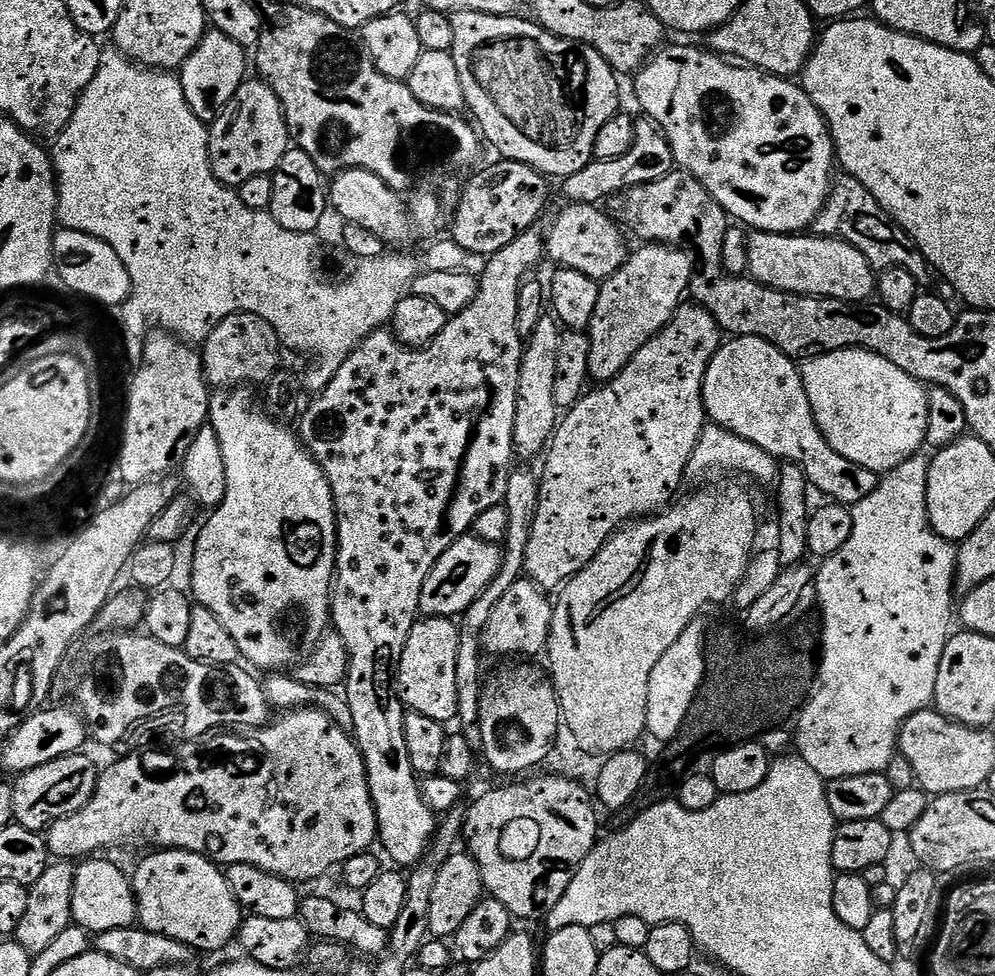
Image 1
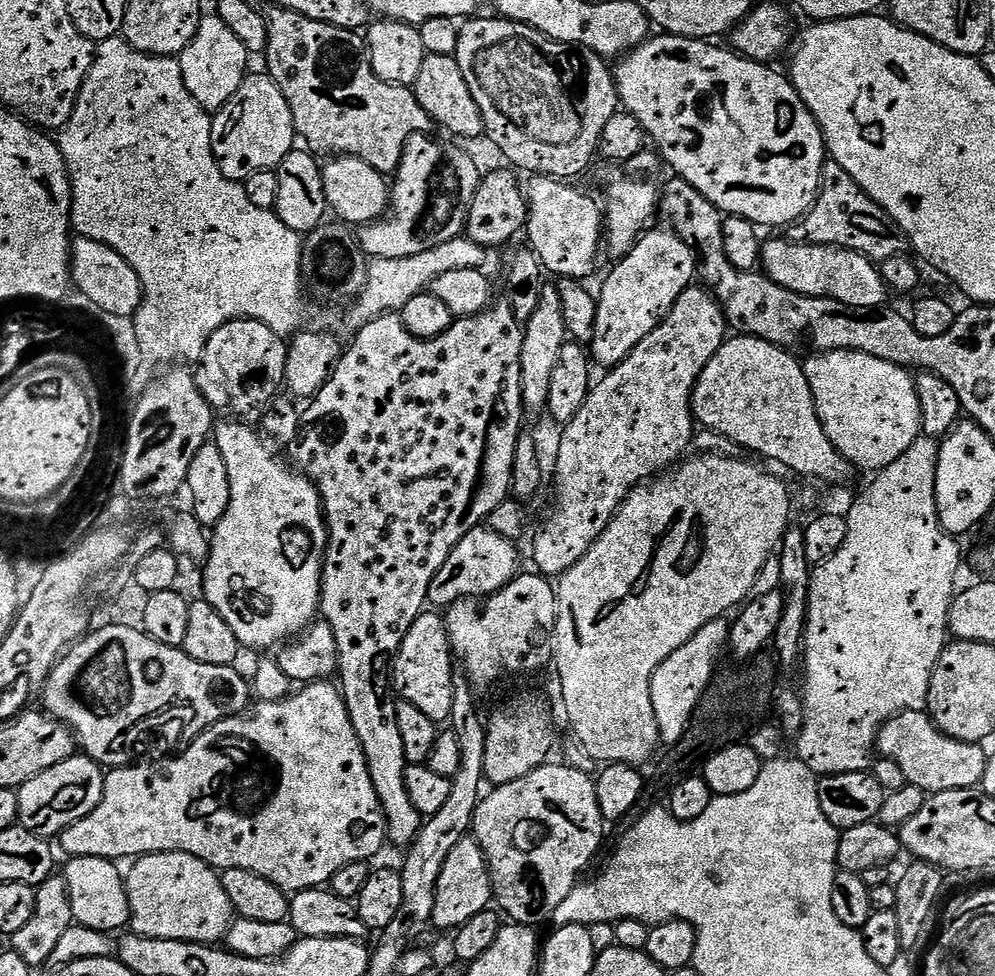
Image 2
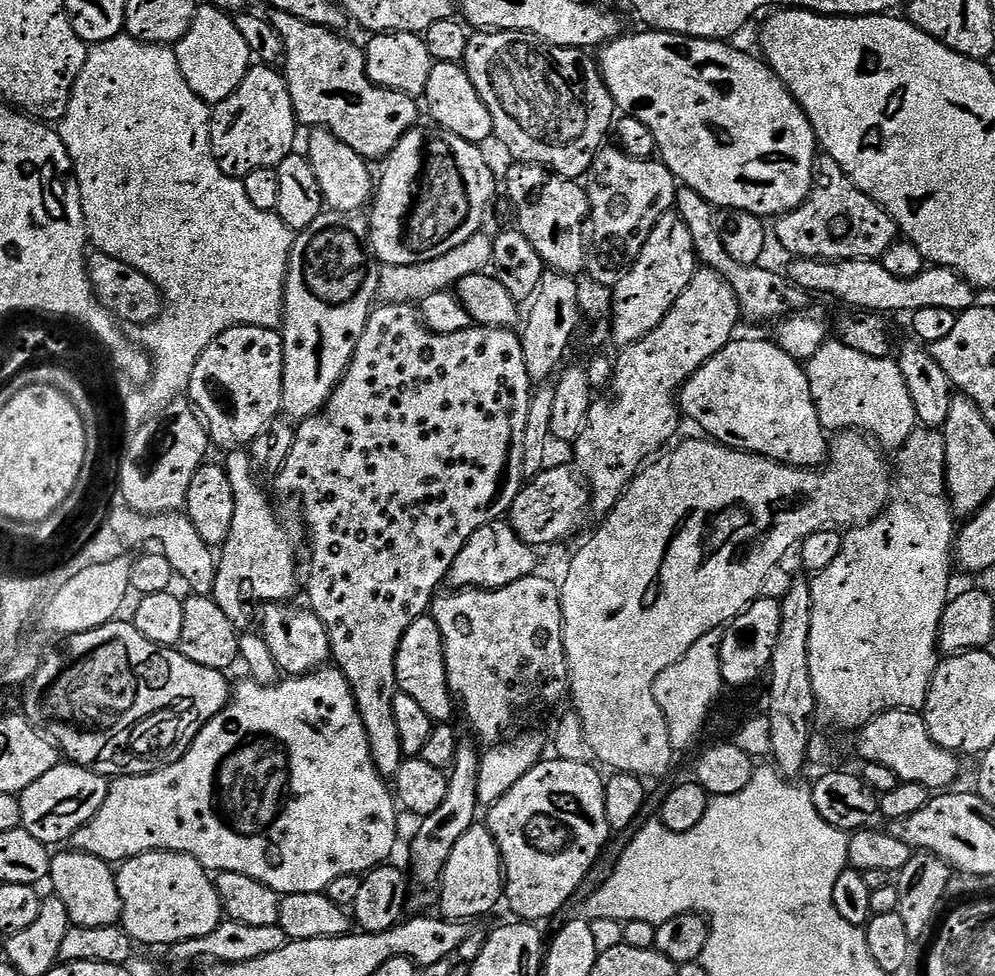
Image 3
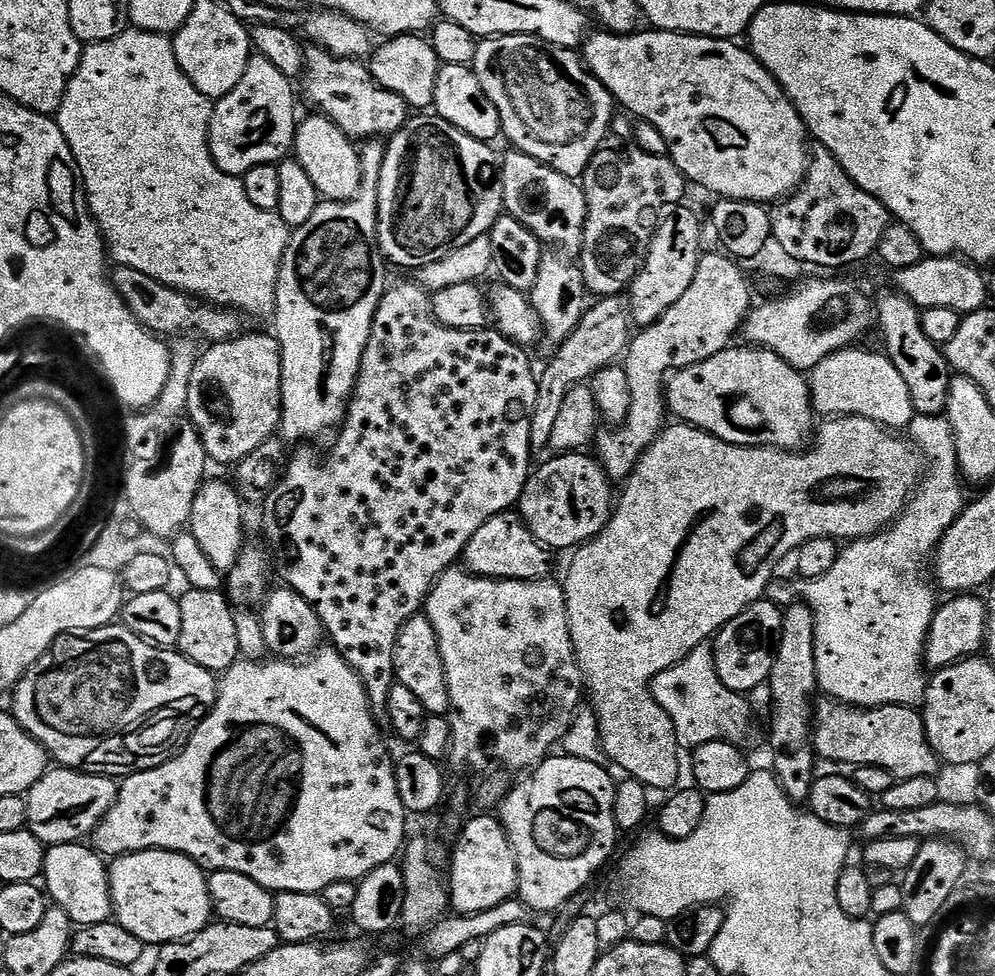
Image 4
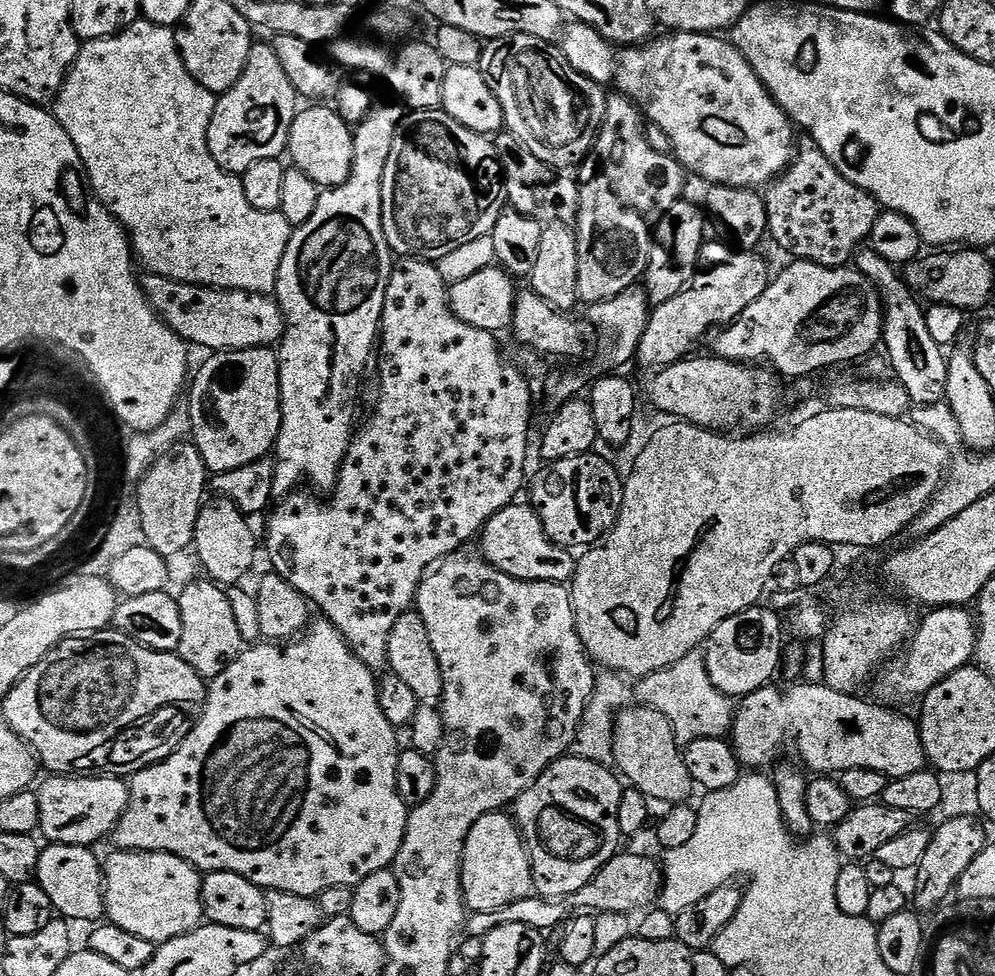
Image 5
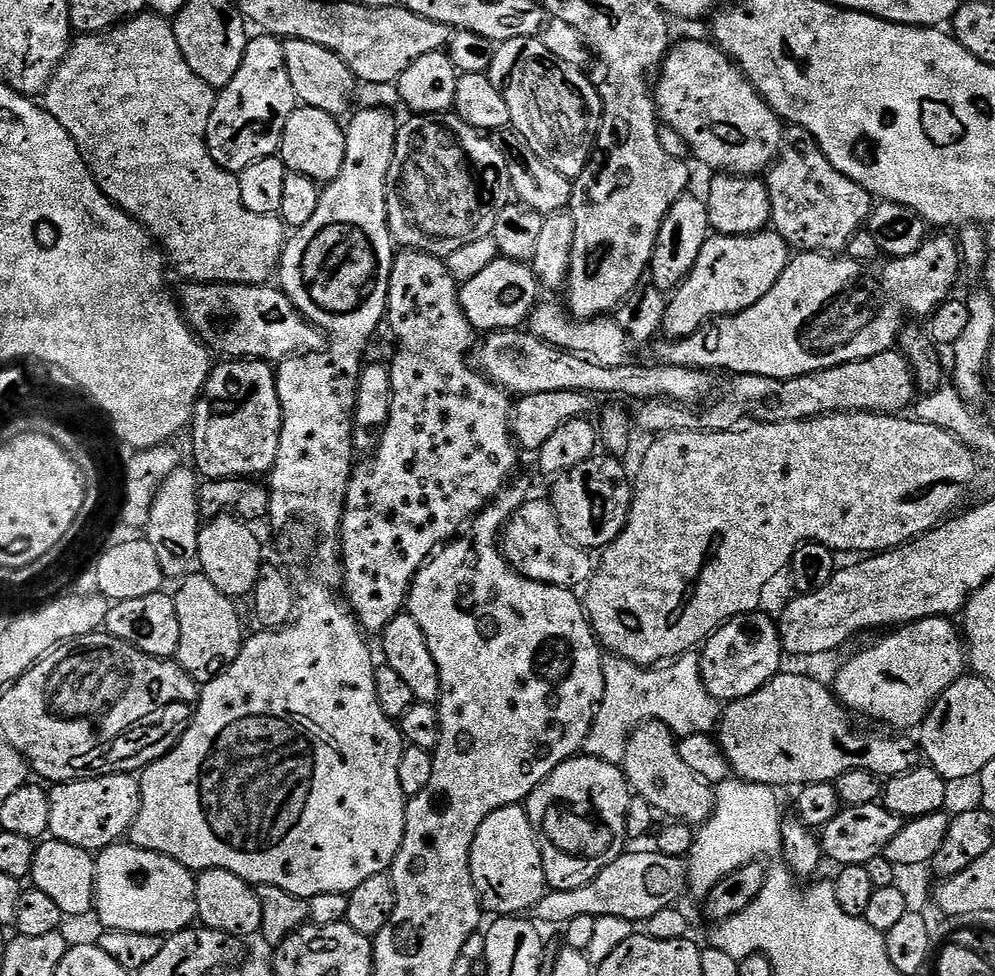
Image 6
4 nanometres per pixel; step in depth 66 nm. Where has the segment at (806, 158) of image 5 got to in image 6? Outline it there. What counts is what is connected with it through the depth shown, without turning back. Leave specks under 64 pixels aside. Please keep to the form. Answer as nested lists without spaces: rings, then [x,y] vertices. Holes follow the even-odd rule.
[[[795,126],[785,127],[779,157],[767,169],[766,183],[772,211],[771,227],[787,242],[789,249],[800,252],[843,253],[851,239],[867,225],[874,207],[874,197],[858,186],[858,182],[839,172],[822,154],[818,142],[814,142],[809,132]]]

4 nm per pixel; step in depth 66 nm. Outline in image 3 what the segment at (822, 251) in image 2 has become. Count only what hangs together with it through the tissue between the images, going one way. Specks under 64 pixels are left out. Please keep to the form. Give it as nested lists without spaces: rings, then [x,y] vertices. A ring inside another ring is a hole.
[[[793,259],[790,279],[798,288],[809,294],[821,292],[824,296],[833,296],[844,304],[865,312],[905,312],[911,314],[926,310],[926,306],[938,306],[942,310],[954,313],[964,312],[977,303],[977,289],[964,277],[949,268],[925,267],[914,278],[894,278],[880,260],[801,260]]]

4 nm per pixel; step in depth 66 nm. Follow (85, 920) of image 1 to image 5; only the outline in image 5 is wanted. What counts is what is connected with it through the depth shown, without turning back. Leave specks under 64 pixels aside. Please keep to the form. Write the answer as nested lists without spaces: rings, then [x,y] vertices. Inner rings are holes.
[[[53,844],[41,847],[34,880],[46,890],[53,909],[69,922],[96,920],[104,916],[104,869],[91,847]]]

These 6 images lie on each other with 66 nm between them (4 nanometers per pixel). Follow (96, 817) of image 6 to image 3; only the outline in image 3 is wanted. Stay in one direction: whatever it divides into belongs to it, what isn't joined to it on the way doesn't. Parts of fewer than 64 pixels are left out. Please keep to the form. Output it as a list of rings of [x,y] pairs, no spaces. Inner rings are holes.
[[[61,762],[54,766],[54,770],[42,774],[38,782],[30,782],[24,792],[19,793],[22,802],[22,826],[38,842],[55,846],[63,842],[71,841],[72,836],[106,802],[109,781],[98,772],[91,772],[71,762]]]

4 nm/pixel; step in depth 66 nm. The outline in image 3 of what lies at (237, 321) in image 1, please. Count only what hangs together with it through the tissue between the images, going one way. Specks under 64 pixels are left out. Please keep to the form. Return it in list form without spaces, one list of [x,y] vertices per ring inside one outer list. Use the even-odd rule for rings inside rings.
[[[242,326],[227,328],[214,338],[214,342],[205,344],[202,358],[190,374],[186,396],[202,417],[208,439],[223,450],[244,450],[270,426],[273,419],[281,415],[284,407],[282,398],[282,374],[284,373],[284,337],[275,328],[262,326]]]

